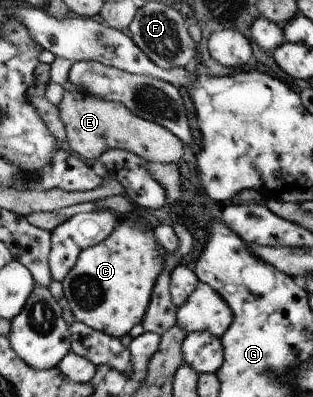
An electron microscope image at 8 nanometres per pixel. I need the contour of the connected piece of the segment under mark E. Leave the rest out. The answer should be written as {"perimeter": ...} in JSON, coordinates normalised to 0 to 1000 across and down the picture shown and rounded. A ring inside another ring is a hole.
{"perimeter":[[[227,207],[211,209],[201,224],[204,247],[182,270],[192,302],[208,317],[217,370],[236,380],[236,388],[256,390],[265,403],[313,403],[319,390],[329,390],[351,375],[409,380],[463,403],[466,411],[508,408],[511,413],[565,413],[588,390],[585,355],[569,350],[562,340],[553,340],[537,322],[514,320],[505,310],[460,302],[450,292],[425,290],[396,262],[294,242],[278,219],[243,217]]]}

